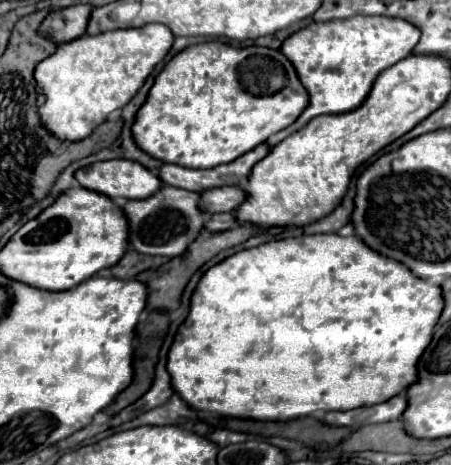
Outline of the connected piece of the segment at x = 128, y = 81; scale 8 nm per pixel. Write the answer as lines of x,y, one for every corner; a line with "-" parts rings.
151,23
139,29
117,29
111,33
99,33
97,37
81,35
71,43
59,45
57,53
43,59
35,69
35,87
41,87
43,93
43,103
37,109
43,127
53,137
59,137
63,141
81,141
89,137
91,131
101,125
109,113
125,107
133,99
133,95
145,83
147,75
153,71
153,67
167,55
171,43
171,31
159,23

